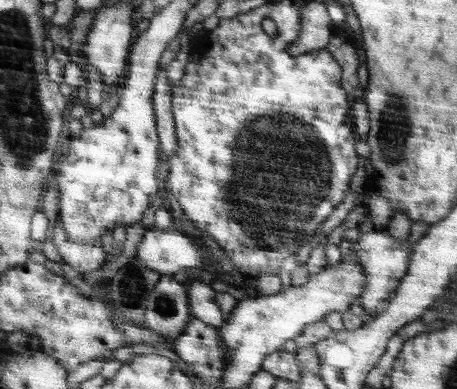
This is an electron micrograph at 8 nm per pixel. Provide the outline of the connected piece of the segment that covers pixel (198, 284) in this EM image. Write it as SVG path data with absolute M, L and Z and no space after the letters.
M193 280L189 284L193 317L220 328L225 320L221 308L216 304L216 293L210 285L201 280Z

